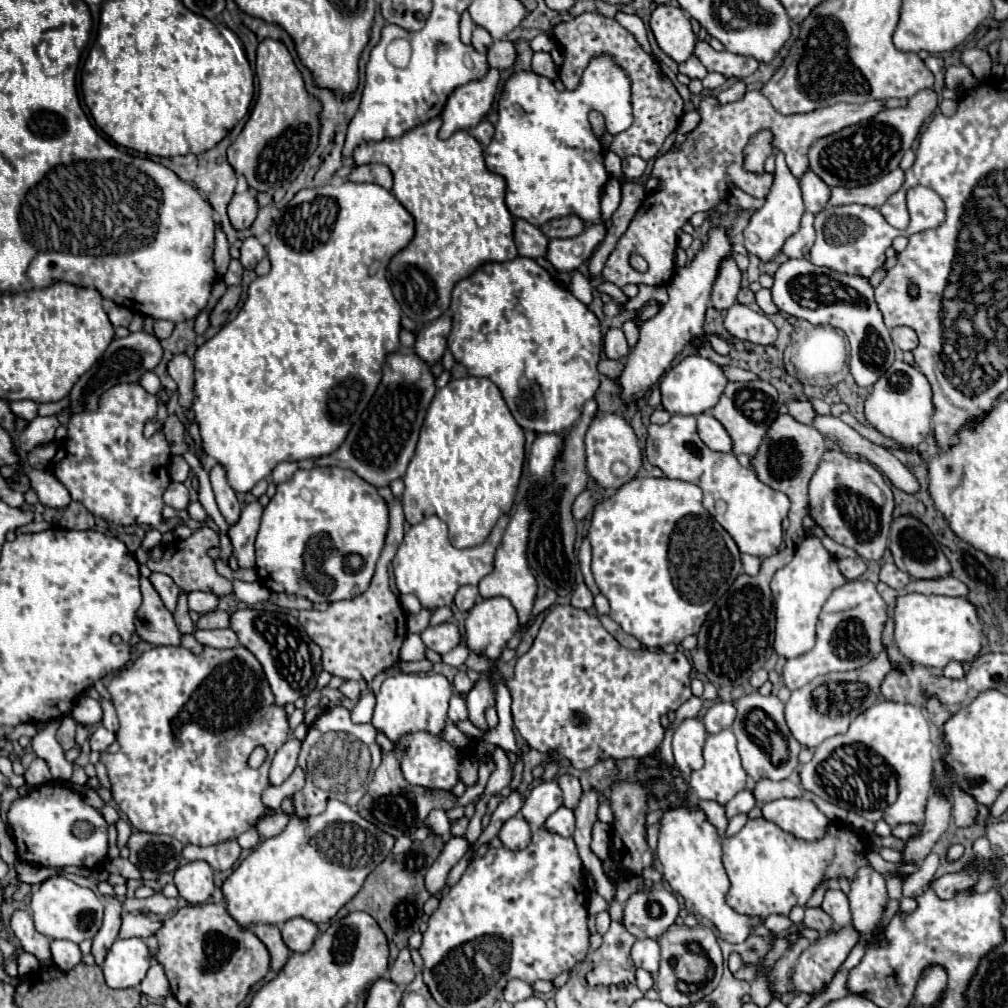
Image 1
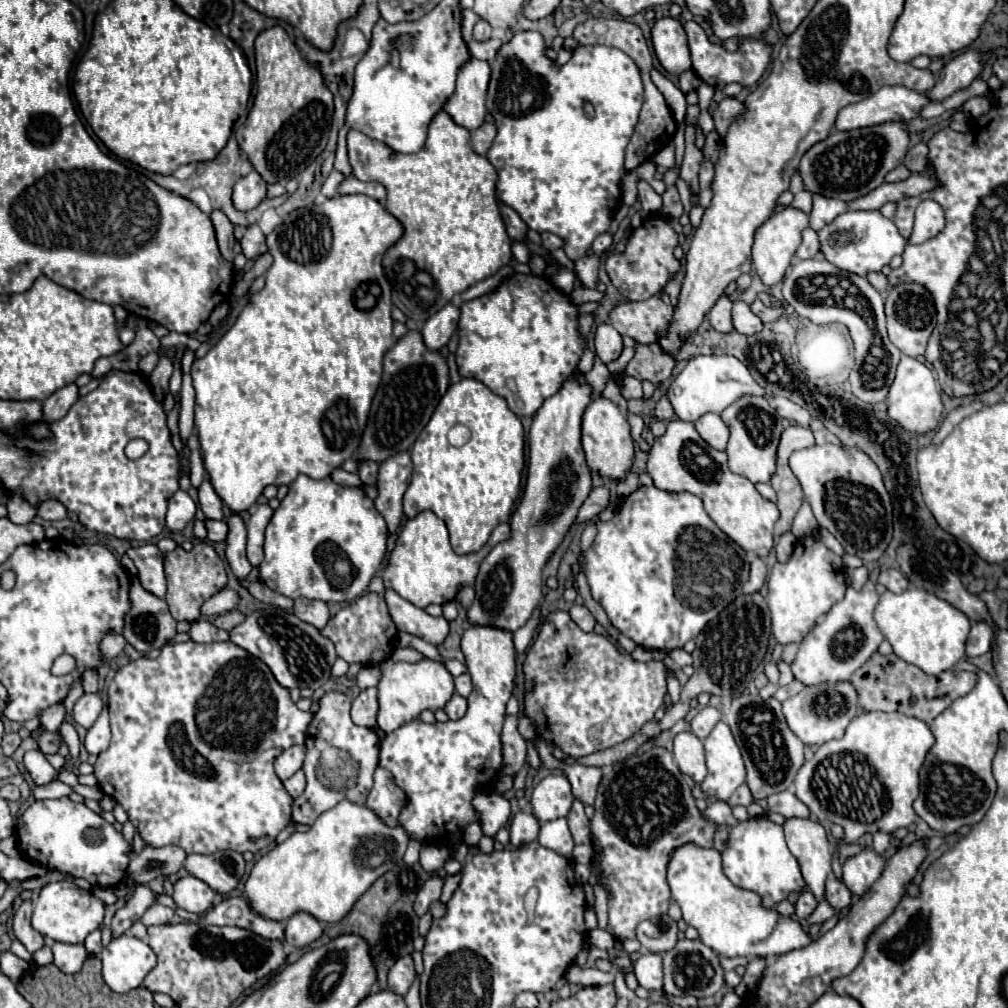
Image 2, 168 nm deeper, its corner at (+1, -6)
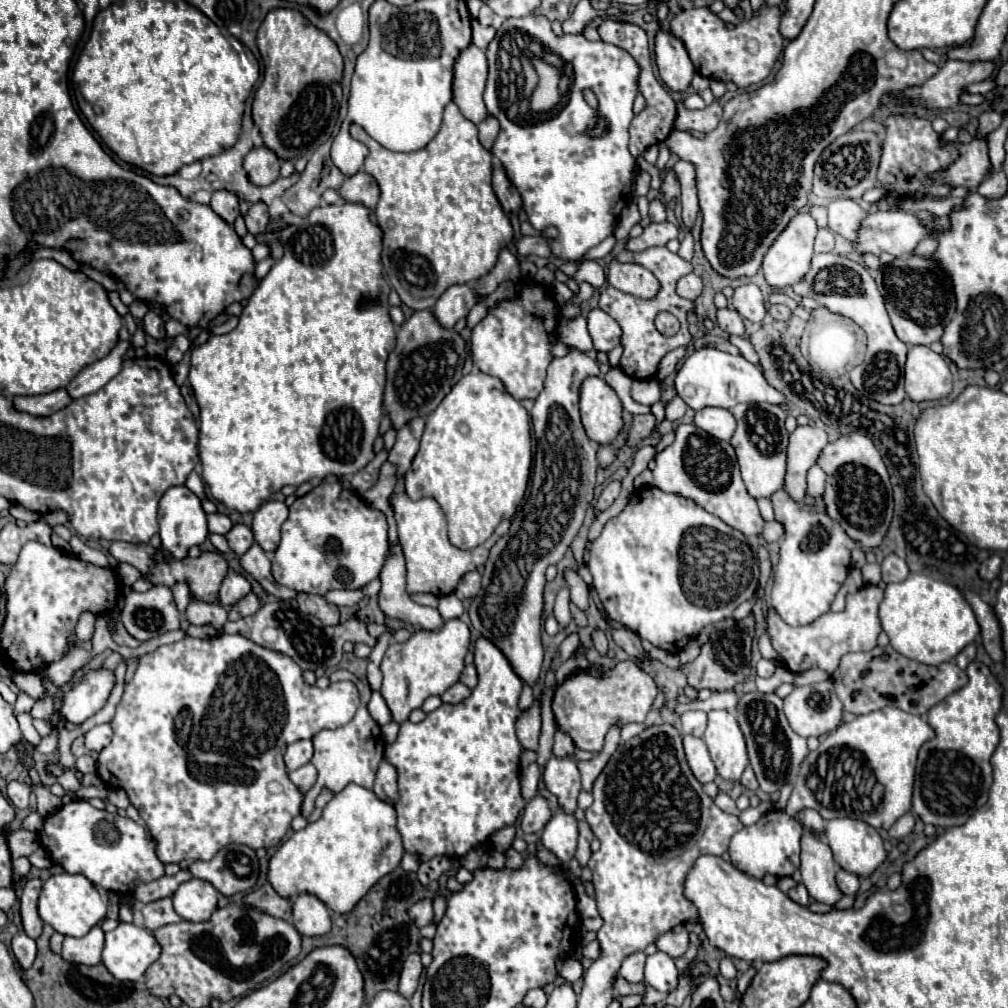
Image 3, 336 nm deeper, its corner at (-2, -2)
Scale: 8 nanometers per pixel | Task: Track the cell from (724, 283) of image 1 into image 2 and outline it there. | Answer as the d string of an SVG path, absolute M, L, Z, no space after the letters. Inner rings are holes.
M721 296L715 306L709 310L707 318L711 322L711 326L717 330L717 332L723 332L723 334L729 334L733 332L733 320L731 320L731 306L733 302L727 298L727 296Z

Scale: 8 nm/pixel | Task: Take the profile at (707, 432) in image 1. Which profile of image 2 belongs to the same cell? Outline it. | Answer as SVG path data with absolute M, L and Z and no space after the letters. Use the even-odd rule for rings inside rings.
M711 412L703 414L699 420L695 420L695 428L709 446L717 450L725 450L727 440L729 440L729 428L721 420L719 414L711 414Z

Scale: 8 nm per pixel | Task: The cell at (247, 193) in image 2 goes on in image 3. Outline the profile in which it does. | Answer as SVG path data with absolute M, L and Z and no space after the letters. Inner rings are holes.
M268 148L252 150L244 160L244 170L254 186L268 186L280 176L280 160Z

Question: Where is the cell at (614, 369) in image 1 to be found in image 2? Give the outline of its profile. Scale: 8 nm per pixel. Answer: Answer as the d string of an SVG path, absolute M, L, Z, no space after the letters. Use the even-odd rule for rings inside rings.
M659 344L639 346L627 366L627 374L637 380L649 380L657 384L671 378L675 364L677 364L677 358L667 354Z

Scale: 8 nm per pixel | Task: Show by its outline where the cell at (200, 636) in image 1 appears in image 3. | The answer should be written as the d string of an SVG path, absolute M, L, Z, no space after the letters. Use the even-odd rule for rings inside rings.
M190 600L188 604L188 610L186 610L186 618L190 624L194 626L212 626L216 628L218 632L224 628L226 624L226 608L222 608L218 602L214 604L206 604L206 602L200 602L200 600Z

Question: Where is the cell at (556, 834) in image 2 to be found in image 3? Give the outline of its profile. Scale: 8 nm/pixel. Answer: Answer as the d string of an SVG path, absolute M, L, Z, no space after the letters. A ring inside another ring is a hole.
M556 812L550 822L542 830L542 846L552 852L562 864L570 862L576 852L576 840L578 840L578 824L572 814Z

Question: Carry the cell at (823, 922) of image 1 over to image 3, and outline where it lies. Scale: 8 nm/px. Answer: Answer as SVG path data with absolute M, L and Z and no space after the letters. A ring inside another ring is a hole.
M798 884L798 886L792 888L792 890L788 890L788 896L790 896L796 904L800 904L800 906L808 906L810 896L808 896L808 890L806 890L802 884Z

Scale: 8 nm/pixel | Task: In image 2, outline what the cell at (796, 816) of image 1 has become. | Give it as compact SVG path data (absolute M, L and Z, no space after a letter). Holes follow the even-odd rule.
M789 818L783 830L807 888L817 900L823 900L825 880L831 874L831 844L825 828L811 818Z

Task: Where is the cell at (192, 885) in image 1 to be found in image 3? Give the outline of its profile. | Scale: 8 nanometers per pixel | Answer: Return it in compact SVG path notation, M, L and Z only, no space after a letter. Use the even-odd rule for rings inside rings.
M192 878L188 882L182 882L178 890L174 892L174 910L190 922L202 922L212 916L216 910L216 888L206 882Z

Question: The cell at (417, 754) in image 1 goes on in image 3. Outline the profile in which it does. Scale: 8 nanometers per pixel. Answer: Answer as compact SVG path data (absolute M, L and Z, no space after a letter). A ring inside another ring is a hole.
M484 636L474 642L474 666L478 672L478 684L470 698L460 704L442 704L418 724L410 720L402 722L396 742L388 744L384 752L384 758L398 770L400 800L394 808L404 848L420 856L420 860L428 860L438 854L450 858L464 856L474 846L484 844L496 830L506 824L514 824L520 810L526 806L518 782L522 746L514 732L514 722L522 712L518 708L522 680L504 652Z

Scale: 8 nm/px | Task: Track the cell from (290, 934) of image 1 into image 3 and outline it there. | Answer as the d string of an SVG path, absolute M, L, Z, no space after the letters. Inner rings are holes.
M300 894L292 904L292 924L302 936L322 936L330 932L328 908L310 894Z

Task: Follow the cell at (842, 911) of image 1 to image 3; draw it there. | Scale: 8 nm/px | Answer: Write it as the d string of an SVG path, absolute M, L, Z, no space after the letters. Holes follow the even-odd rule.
M840 870L836 874L836 884L838 884L840 892L846 894L846 896L854 896L858 892L858 876L854 876L850 872L842 872Z

